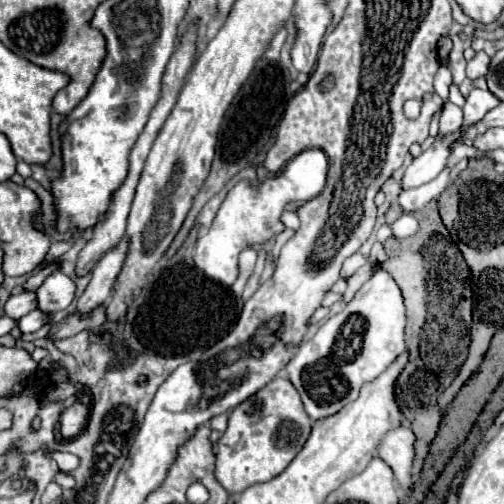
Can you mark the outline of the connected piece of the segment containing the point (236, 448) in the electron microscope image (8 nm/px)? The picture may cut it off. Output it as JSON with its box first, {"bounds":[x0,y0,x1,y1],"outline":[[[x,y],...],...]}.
{"bounds":[215,376,313,494],"outline":[[[277,376],[249,400],[229,412],[229,426],[215,444],[217,482],[229,492],[239,494],[245,488],[279,476],[299,454],[311,434],[313,422],[307,416],[301,396],[289,378]]]}

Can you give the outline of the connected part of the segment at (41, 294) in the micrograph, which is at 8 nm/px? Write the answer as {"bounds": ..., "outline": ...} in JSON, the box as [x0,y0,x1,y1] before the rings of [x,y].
{"bounds":[35,272,75,314],"outline":[[[53,272],[35,290],[35,294],[37,294],[37,308],[43,314],[55,314],[73,302],[75,282],[63,272]]]}

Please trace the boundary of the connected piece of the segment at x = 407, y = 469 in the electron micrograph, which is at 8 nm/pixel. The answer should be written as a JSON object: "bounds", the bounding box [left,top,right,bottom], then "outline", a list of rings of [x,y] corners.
{"bounds":[377,426,415,490],"outline":[[[399,426],[389,430],[377,448],[379,458],[391,466],[395,480],[403,490],[409,490],[413,482],[411,480],[411,460],[415,456],[413,444],[415,436],[411,436],[411,430],[407,426]]]}

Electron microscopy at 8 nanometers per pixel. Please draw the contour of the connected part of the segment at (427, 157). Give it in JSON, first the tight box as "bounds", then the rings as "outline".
{"bounds":[401,132,461,190],"outline":[[[453,132],[453,134],[433,142],[427,150],[423,150],[417,158],[413,158],[401,178],[401,190],[431,182],[443,170],[443,164],[449,158],[449,144],[459,136],[461,136],[459,132]]]}

